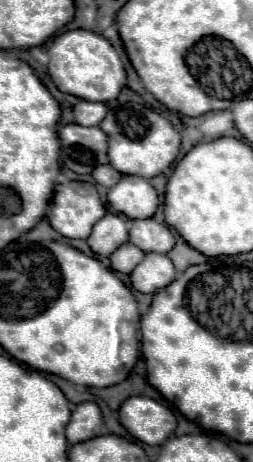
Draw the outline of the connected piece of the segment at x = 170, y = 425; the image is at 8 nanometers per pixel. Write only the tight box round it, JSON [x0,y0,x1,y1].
[121,396,177,444]

